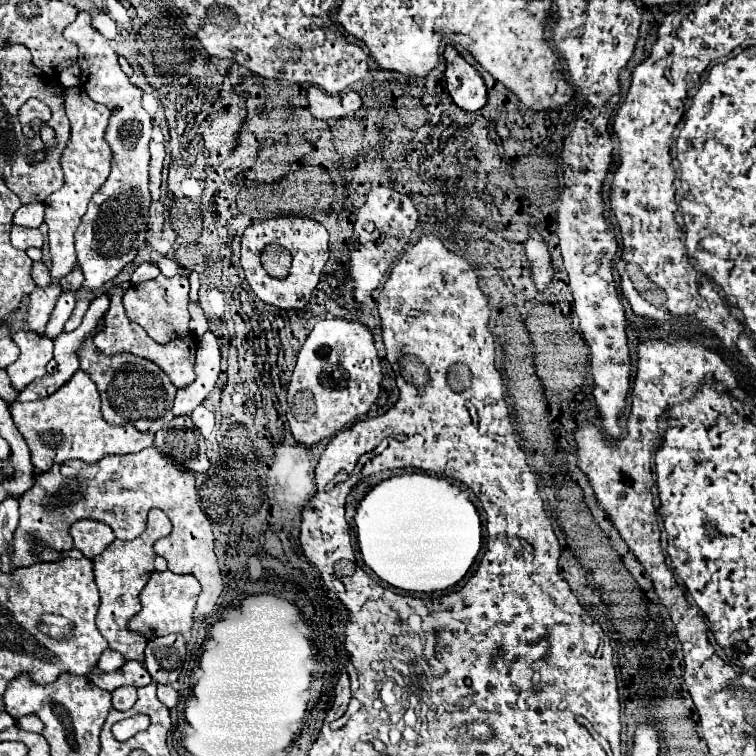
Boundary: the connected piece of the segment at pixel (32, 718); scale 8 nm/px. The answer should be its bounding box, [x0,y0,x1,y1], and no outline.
[18,715,42,733]

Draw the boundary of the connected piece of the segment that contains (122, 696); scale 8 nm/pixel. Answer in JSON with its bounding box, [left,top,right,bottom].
[112,687,136,711]

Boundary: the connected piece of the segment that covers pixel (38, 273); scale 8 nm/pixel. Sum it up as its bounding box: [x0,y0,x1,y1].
[32,261,52,287]

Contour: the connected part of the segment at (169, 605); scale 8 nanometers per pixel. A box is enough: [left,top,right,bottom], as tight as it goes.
[128,571,200,639]

